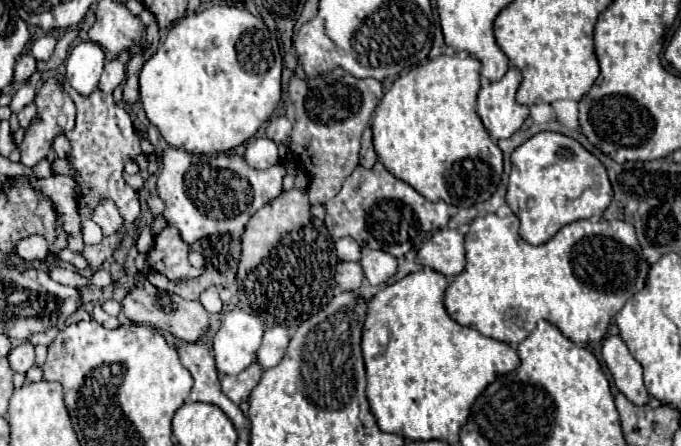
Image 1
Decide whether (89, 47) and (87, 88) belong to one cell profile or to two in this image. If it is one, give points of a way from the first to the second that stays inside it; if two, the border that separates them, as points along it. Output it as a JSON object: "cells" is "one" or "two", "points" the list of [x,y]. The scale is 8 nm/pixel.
{"cells":"one","points":[[84,68]]}

